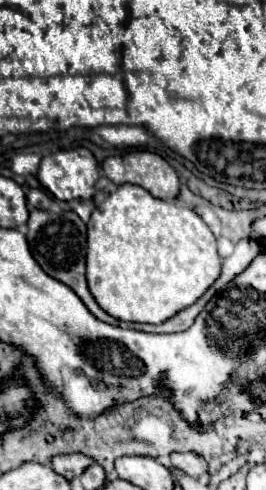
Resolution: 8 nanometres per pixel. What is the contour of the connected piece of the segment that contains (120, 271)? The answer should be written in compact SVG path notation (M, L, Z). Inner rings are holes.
M122 184L118 186L112 194L106 196L106 200L102 204L96 206L96 210L90 216L88 222L88 254L86 254L86 278L88 278L88 288L92 292L92 296L96 298L98 306L108 312L110 316L124 320L124 322L148 322L148 324L162 324L164 320L172 318L174 314L178 314L180 310L192 306L212 284L214 280L220 276L220 256L216 252L216 238L210 232L210 228L204 224L204 220L190 208L178 206L176 202L166 202L166 200L158 200L154 198L150 192L146 192L140 186L134 184Z

